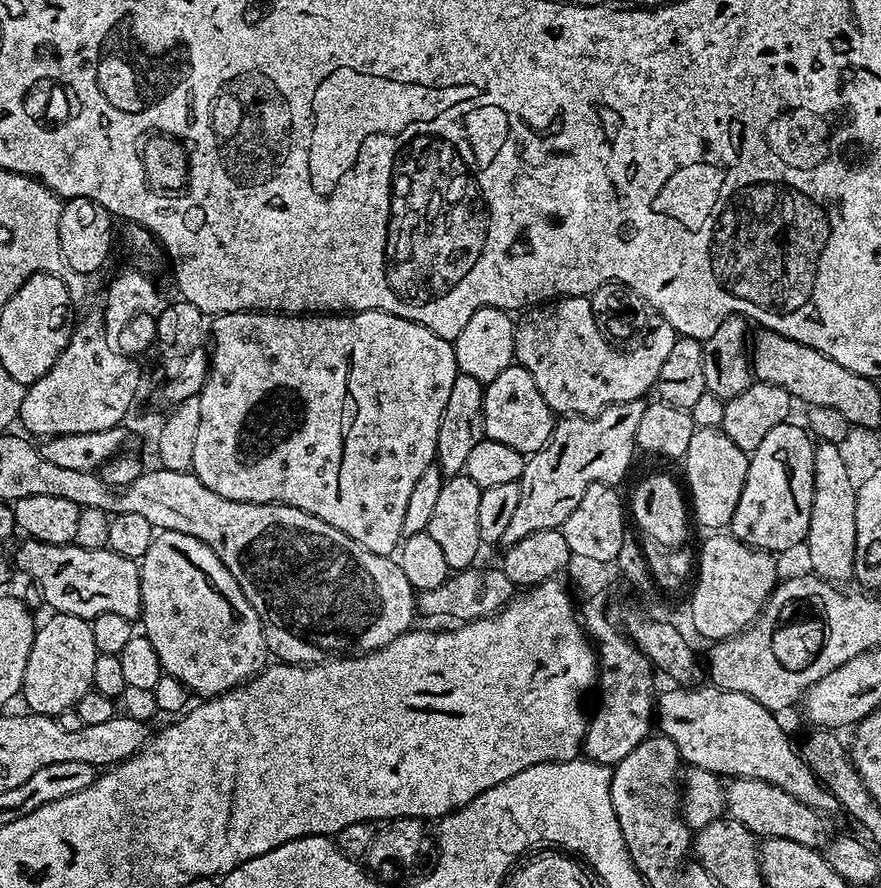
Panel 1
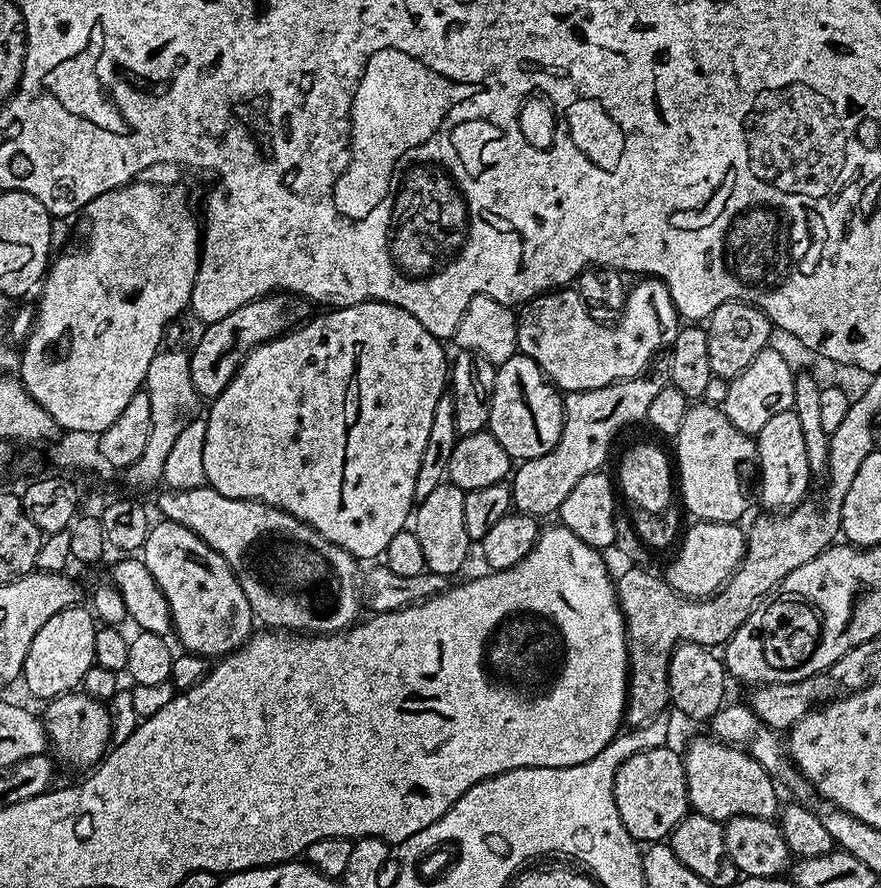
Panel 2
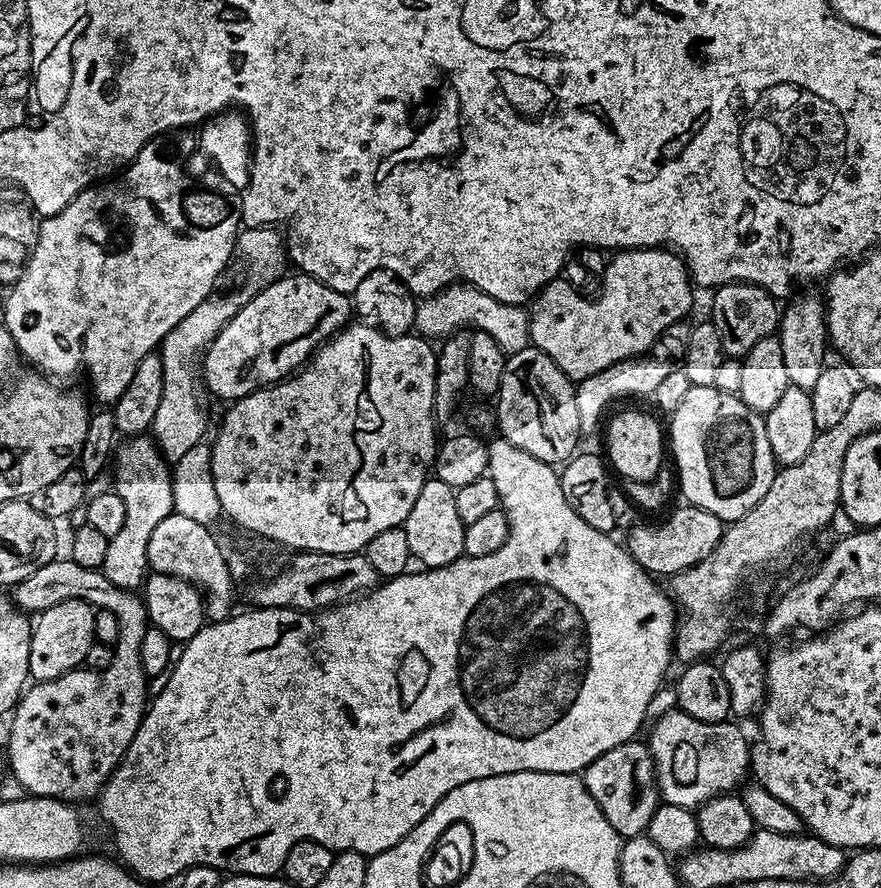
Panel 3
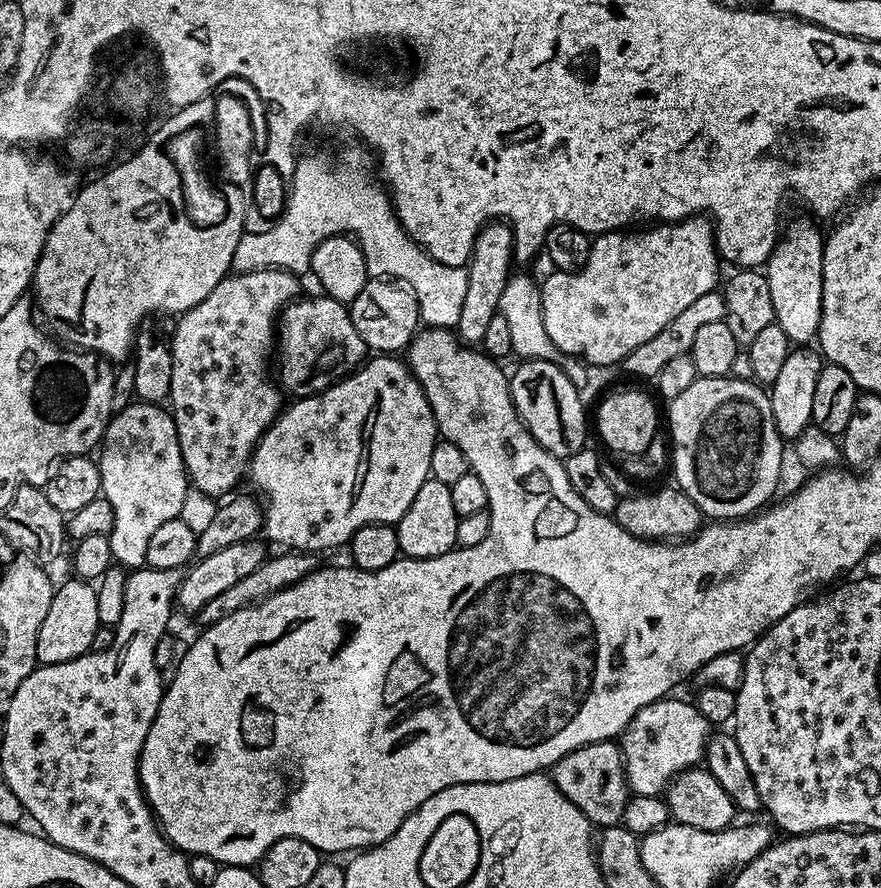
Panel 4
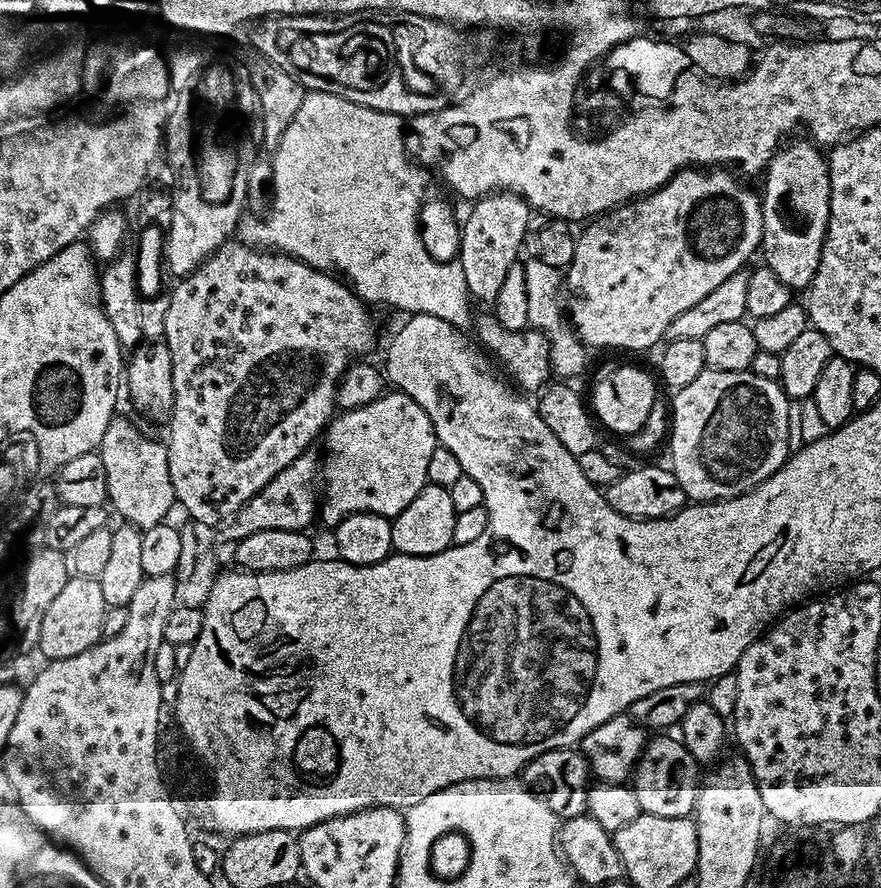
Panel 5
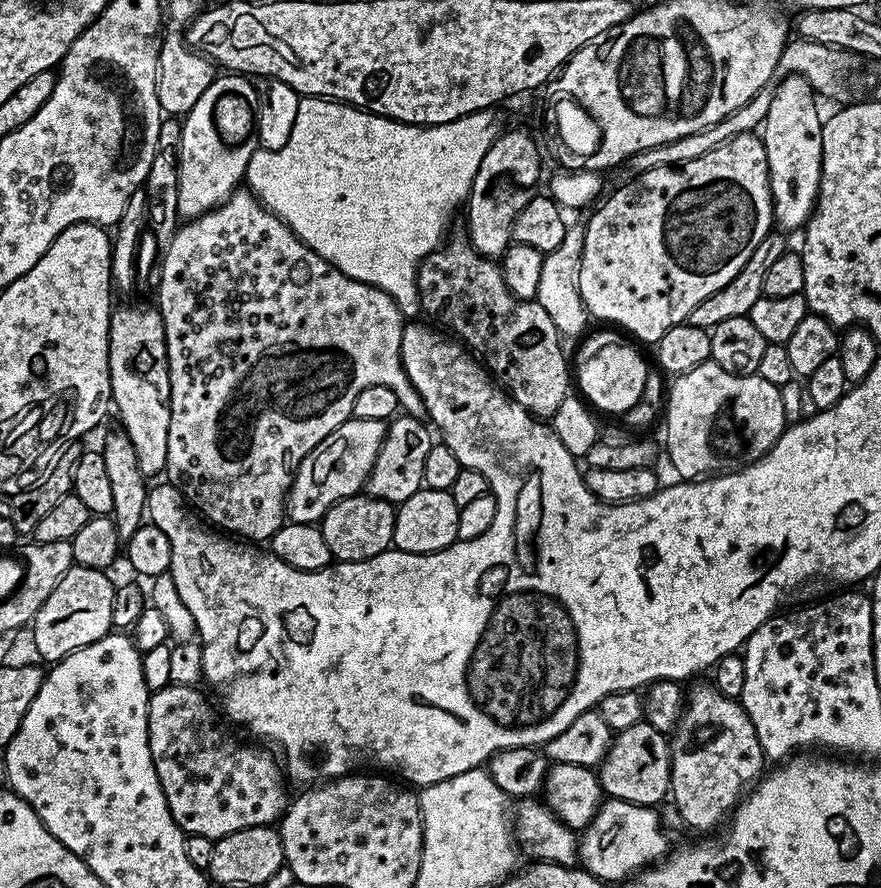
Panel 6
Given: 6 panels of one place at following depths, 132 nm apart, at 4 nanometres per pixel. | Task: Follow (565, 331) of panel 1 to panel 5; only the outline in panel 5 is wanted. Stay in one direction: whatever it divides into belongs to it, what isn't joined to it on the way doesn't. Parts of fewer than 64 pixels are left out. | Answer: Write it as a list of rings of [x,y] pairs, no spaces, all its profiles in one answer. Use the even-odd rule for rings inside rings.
[[[720,166],[681,168],[658,190],[649,192],[646,196],[637,196],[636,199],[629,200],[628,203],[621,204],[618,208],[612,208],[608,212],[603,212],[583,225],[584,233],[581,231],[577,235],[574,258],[568,263],[566,269],[566,316],[585,346],[592,350],[595,348],[629,348],[632,352],[640,352],[643,348],[654,347],[653,349],[655,349],[667,337],[670,322],[674,322],[674,318],[678,318],[678,314],[682,314],[682,310],[690,310],[690,306],[694,306],[694,302],[706,298],[706,294],[710,294],[710,290],[714,290],[722,282],[726,282],[726,278],[730,278],[730,274],[741,271],[745,267],[744,263],[752,255],[757,255],[762,238],[760,196],[757,193],[752,193],[746,185],[739,184],[735,178],[737,179],[731,171]]]

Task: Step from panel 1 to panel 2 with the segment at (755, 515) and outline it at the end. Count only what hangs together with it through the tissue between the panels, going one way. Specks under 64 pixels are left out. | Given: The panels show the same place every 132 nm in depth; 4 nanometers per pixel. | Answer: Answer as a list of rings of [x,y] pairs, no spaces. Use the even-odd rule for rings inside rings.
[[[794,407],[783,408],[758,429],[760,438],[760,463],[762,465],[762,483],[758,488],[758,500],[768,510],[787,510],[803,501],[809,495],[810,488],[806,481],[808,472],[808,447],[810,441],[806,426],[802,426],[802,414]]]

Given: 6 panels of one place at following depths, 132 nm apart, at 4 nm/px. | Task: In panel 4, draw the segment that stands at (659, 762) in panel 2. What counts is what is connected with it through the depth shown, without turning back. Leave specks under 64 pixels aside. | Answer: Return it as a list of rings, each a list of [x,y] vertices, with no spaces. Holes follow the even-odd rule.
[[[599,740],[564,755],[552,765],[550,775],[563,796],[578,806],[591,823],[598,828],[623,821],[625,807],[630,799],[624,759],[619,745],[612,740]]]

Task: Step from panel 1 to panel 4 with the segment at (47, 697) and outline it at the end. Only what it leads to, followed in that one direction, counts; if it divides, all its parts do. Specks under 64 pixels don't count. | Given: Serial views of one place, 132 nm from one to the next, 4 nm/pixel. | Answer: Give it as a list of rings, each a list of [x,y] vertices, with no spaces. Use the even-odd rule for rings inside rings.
[[[71,578],[57,587],[52,594],[50,610],[46,610],[46,622],[36,643],[36,658],[41,665],[70,662],[87,653],[94,642],[94,634],[100,629],[96,589],[89,581]]]

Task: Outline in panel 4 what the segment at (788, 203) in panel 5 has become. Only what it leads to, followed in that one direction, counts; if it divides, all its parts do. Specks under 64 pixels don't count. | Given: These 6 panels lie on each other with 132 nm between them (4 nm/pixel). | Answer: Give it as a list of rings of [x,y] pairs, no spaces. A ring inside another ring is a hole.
[[[792,220],[789,224],[787,221],[772,247],[766,265],[770,299],[774,302],[774,323],[782,326],[782,334],[786,334],[788,341],[796,346],[808,346],[817,339],[822,316],[822,258],[825,237],[822,232],[820,236],[819,230],[811,224],[813,221],[808,220]]]

